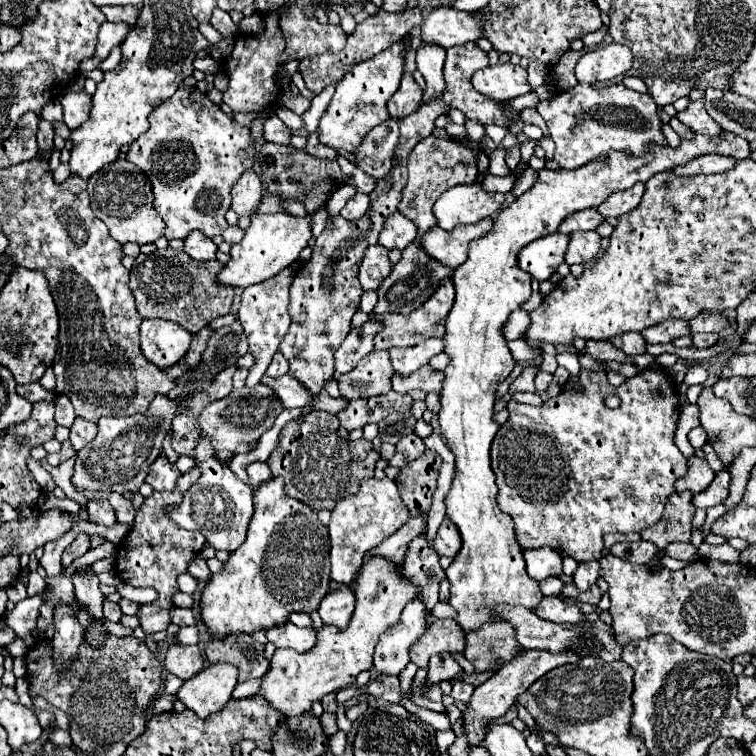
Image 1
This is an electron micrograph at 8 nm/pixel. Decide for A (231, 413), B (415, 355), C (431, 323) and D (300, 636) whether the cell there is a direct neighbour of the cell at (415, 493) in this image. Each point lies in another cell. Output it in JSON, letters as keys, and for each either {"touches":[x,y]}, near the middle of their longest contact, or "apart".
{"A":"apart","B":"apart","C":"apart","D":"apart"}

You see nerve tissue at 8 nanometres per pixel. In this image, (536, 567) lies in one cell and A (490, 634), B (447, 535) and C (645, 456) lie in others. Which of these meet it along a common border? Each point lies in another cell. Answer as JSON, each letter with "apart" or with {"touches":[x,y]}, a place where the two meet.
{"A":"apart","B":"apart","C":{"touches":[542,546]}}

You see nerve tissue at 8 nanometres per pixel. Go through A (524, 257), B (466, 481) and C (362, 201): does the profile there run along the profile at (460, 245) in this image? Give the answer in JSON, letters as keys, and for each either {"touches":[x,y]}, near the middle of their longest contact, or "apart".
{"A":"apart","B":{"touches":[474,240]},"C":"apart"}

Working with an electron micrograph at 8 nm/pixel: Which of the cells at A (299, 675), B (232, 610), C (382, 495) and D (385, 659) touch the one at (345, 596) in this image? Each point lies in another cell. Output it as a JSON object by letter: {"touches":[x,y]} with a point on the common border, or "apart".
{"A":{"touches":[351,615]},"B":{"touches":[323,598]},"C":{"touches":[344,583]},"D":"apart"}

